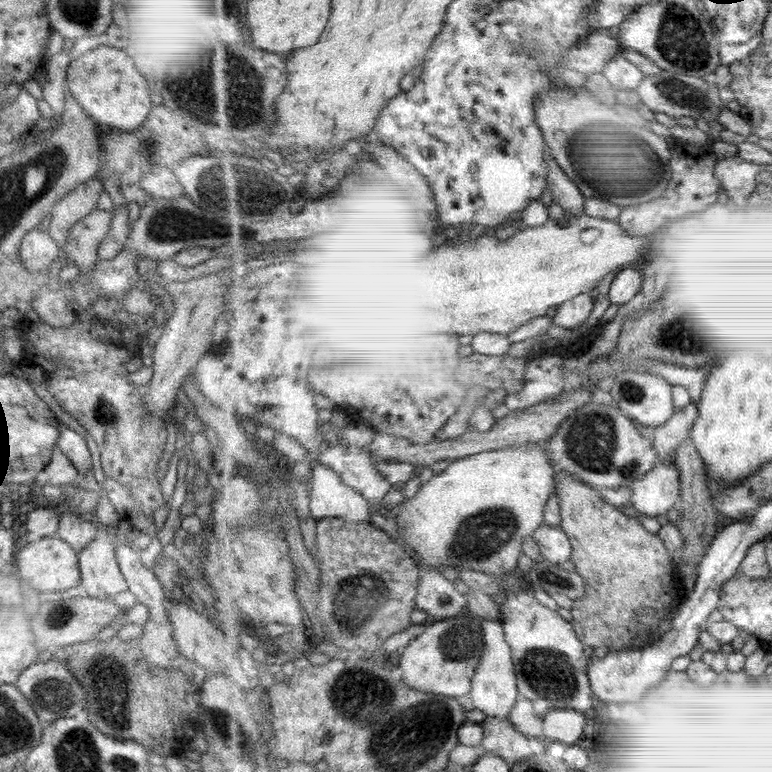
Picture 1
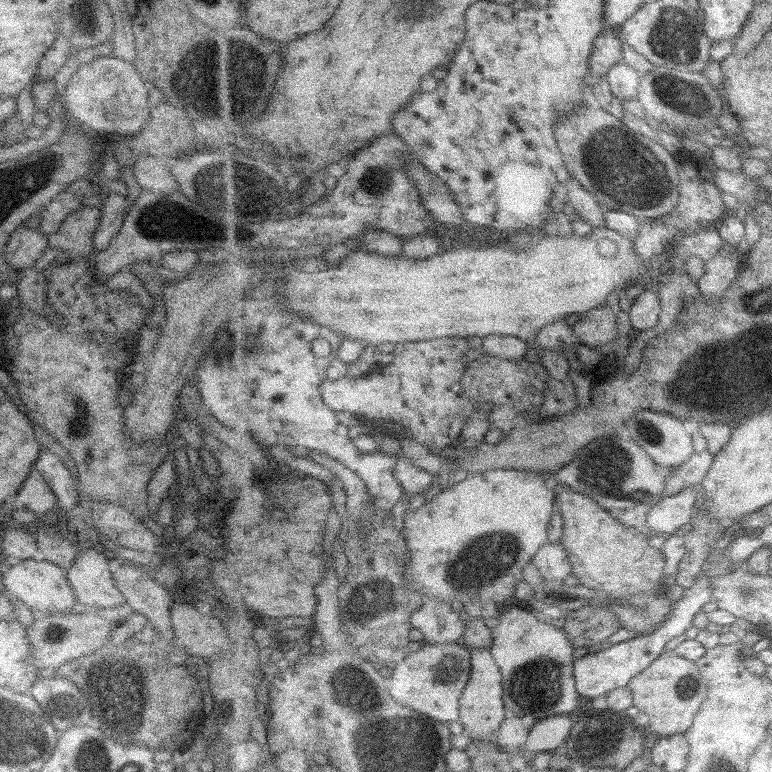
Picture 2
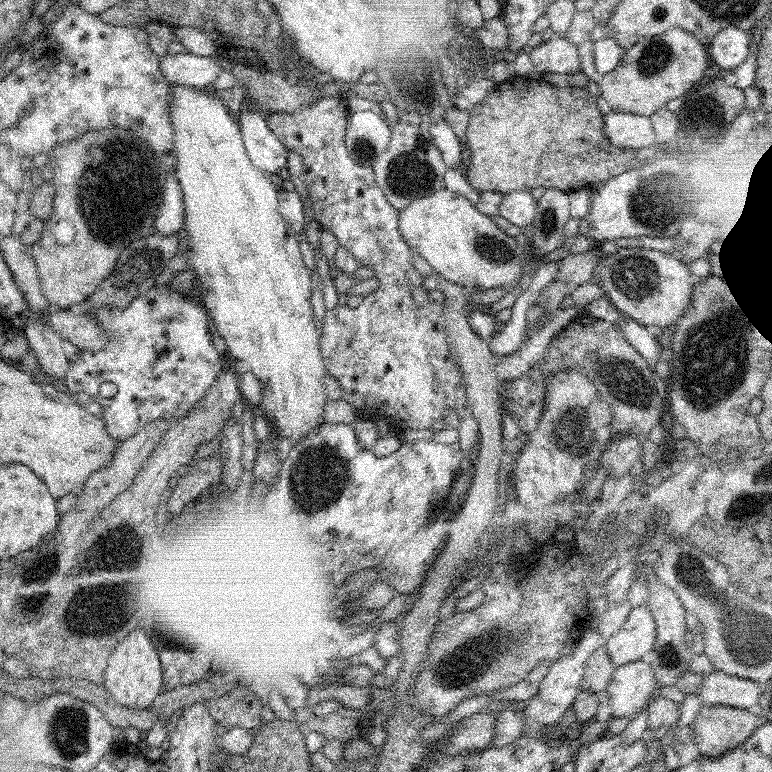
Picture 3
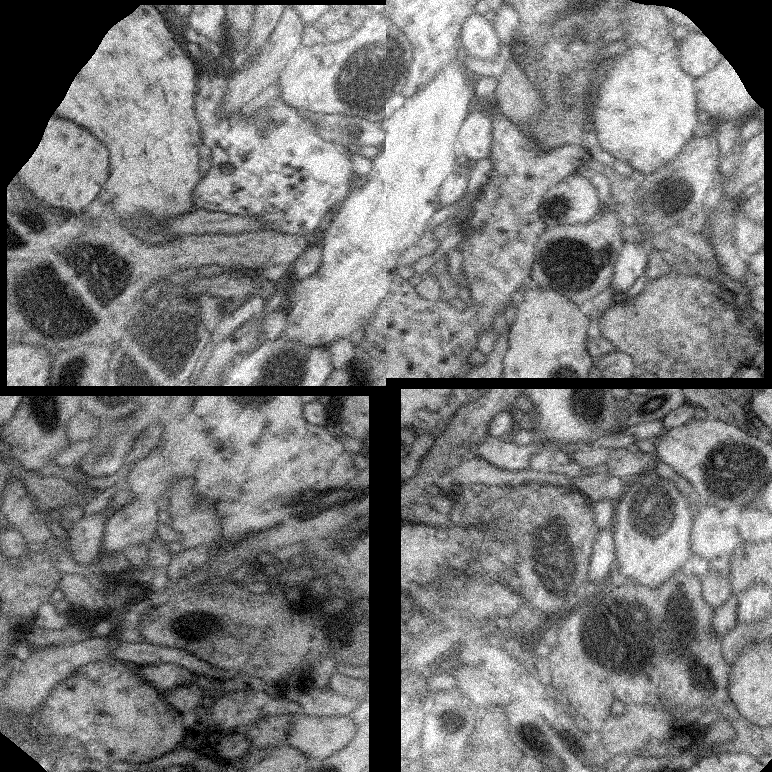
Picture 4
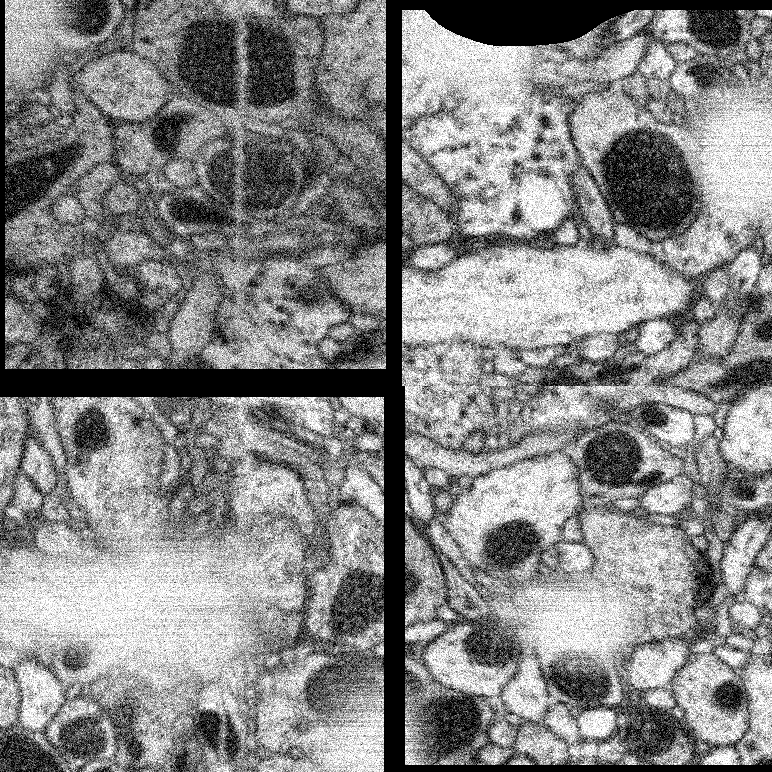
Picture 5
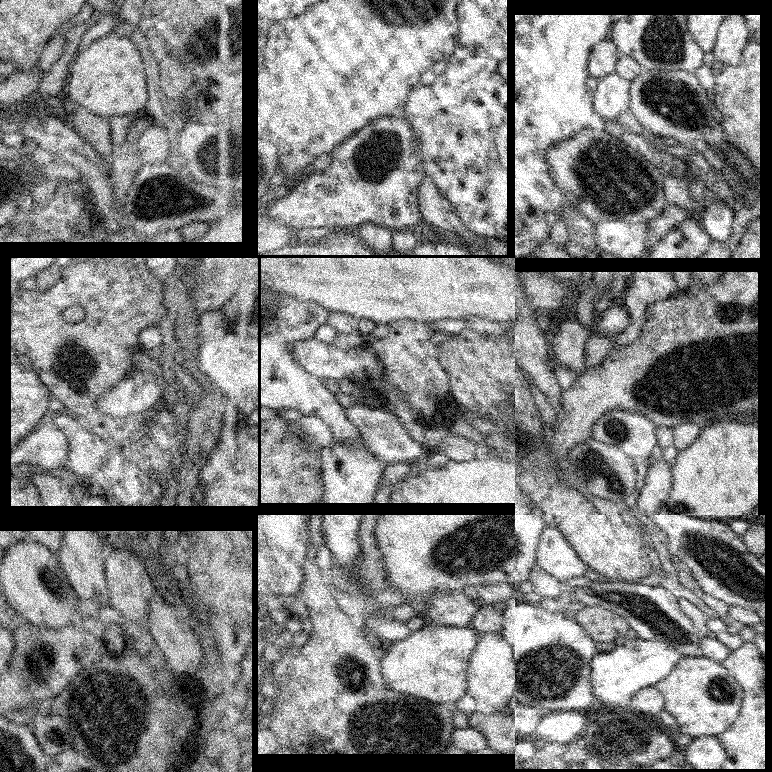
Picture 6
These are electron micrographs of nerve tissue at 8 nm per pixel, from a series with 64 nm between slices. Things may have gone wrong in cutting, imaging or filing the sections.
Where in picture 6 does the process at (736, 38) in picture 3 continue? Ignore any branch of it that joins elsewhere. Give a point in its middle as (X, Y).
(707, 753)

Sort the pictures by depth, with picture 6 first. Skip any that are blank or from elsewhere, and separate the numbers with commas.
6, 2, 1, 5, 4, 3

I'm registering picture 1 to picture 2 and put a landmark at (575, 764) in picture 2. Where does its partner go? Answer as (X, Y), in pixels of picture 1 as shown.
(590, 764)

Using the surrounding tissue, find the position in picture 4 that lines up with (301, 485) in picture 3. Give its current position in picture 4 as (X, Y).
(266, 367)

